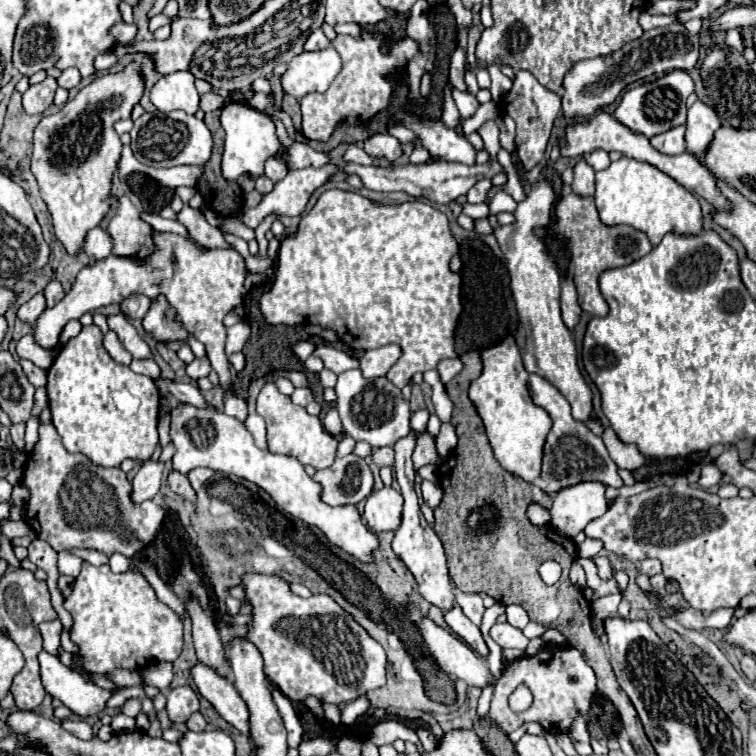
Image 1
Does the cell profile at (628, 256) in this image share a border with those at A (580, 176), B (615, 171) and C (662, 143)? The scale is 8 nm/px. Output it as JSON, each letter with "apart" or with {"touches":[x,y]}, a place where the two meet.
{"A":{"touches":[580,195]},"B":{"touches":[620,224]},"C":"apart"}

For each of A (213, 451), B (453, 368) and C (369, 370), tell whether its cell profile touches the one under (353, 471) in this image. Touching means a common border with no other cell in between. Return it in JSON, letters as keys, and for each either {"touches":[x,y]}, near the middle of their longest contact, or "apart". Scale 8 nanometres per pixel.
{"A":{"touches":[323,500]},"B":"apart","C":"apart"}

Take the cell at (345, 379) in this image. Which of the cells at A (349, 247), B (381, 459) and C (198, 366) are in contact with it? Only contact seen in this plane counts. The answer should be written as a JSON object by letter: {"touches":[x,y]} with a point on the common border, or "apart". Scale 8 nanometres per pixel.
{"A":{"touches":[393,383]},"B":{"touches":[384,446]},"C":"apart"}

